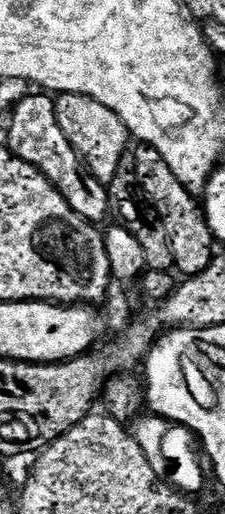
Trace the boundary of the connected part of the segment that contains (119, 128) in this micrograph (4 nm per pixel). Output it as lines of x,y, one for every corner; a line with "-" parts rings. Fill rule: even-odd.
65,92
56,95
54,102
57,110
57,124
61,126
65,138
69,138
73,150
77,150
77,154
83,159
93,178
110,186
113,182
113,174
117,174
121,166
121,158
129,152
127,148
129,133
125,122
121,122
121,118
117,118
117,114
109,110
109,106
101,106
101,102
85,94

